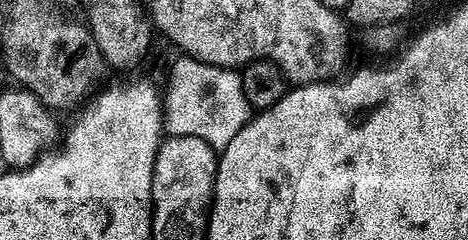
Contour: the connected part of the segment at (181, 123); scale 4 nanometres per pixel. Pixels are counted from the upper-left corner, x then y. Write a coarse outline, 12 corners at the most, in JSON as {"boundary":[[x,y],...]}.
{"boundary":[[183,55],[164,128],[221,150],[250,123],[242,77]]}

